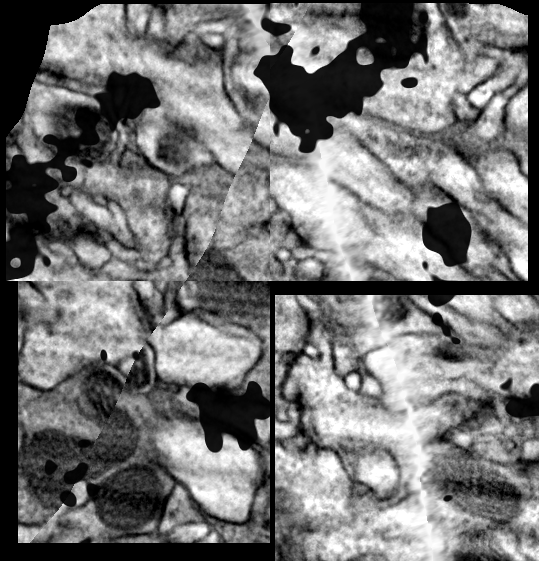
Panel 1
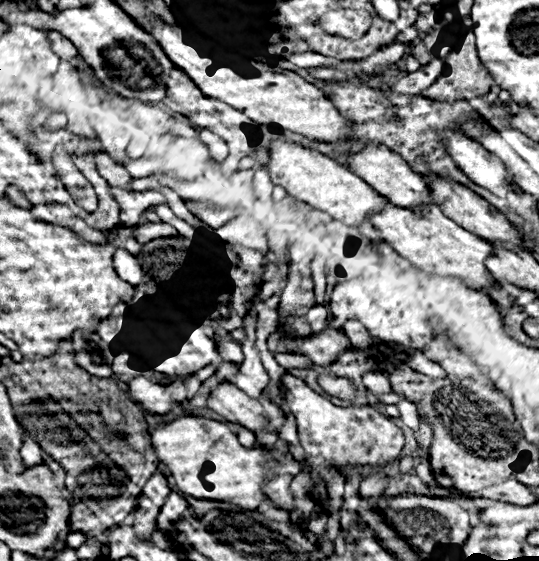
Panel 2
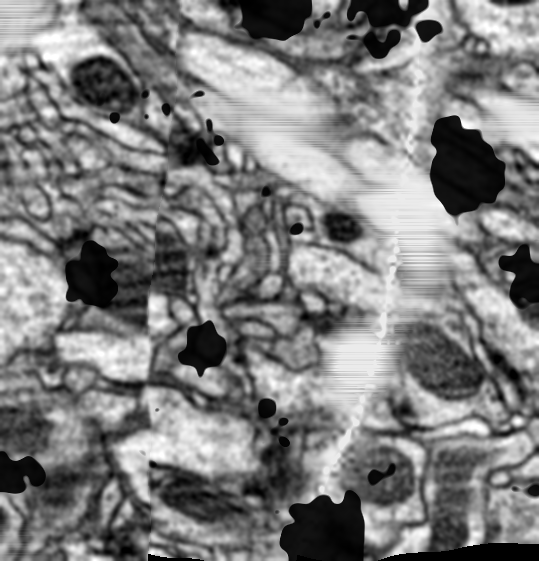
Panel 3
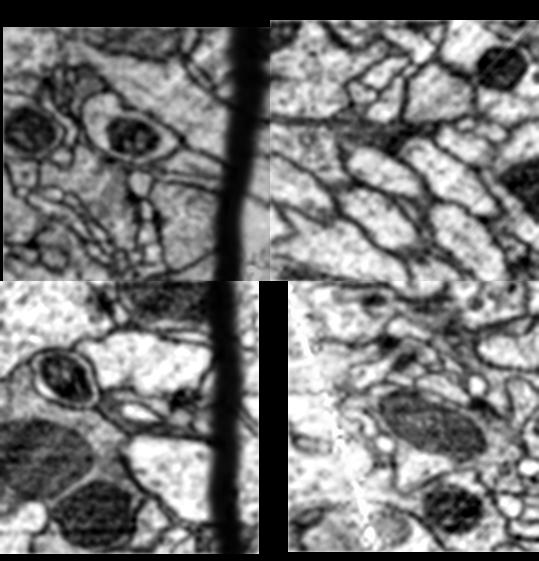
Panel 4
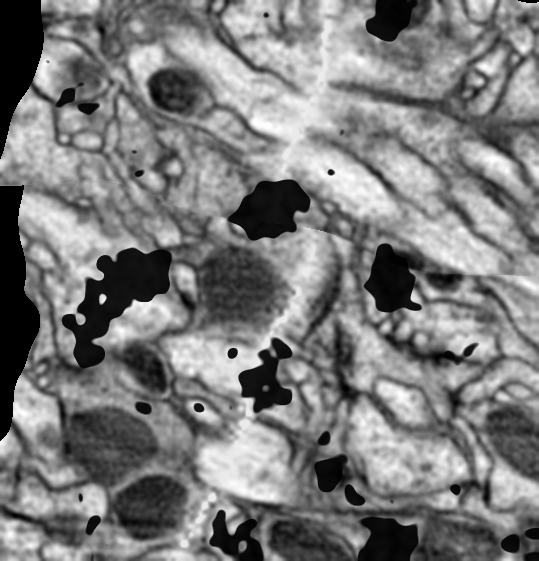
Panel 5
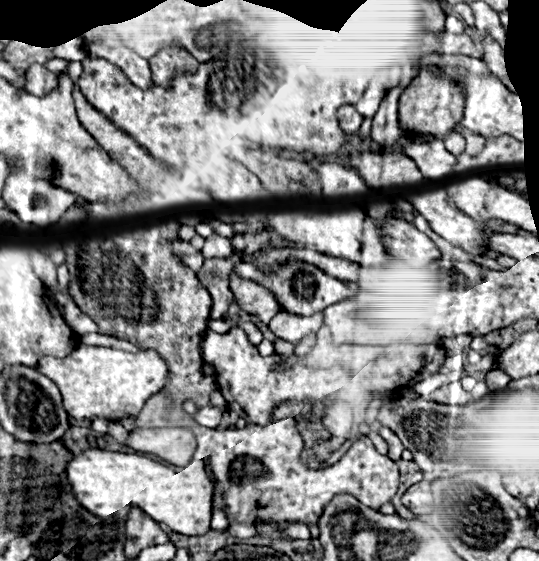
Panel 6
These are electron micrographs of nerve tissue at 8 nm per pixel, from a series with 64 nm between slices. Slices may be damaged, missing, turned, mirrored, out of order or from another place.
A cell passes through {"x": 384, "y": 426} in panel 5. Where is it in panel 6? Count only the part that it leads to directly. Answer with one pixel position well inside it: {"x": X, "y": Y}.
{"x": 287, "y": 493}

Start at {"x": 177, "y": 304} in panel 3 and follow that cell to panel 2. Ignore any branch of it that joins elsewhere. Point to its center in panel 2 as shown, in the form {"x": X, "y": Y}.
{"x": 230, "y": 353}

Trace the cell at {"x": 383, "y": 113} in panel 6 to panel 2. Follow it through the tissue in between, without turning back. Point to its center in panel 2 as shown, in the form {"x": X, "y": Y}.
{"x": 415, "y": 83}

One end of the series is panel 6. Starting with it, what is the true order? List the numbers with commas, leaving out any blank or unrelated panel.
6, 1, 4, 5, 2, 3

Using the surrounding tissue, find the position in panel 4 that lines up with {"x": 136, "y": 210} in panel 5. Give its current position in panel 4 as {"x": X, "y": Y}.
{"x": 61, "y": 254}

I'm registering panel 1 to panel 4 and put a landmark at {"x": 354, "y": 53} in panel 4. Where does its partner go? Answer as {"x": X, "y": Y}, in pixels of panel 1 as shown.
{"x": 466, "y": 70}

